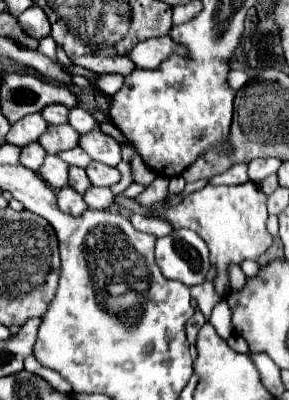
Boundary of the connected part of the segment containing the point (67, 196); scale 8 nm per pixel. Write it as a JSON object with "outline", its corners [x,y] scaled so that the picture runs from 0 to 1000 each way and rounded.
{"outline":[[[225,465],[204,475],[197,485],[197,505],[204,505],[204,520],[232,535],[253,535],[253,540],[273,540],[301,525],[301,510],[287,500],[287,490],[273,480],[260,480],[253,470]]]}

